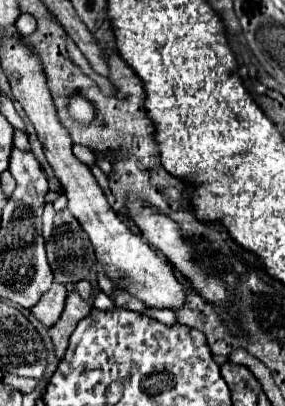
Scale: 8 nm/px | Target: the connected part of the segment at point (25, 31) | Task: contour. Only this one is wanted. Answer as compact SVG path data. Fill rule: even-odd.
M21 14L19 20L17 20L17 28L19 28L21 36L29 36L31 32L35 32L37 22L35 22L35 18L31 14Z

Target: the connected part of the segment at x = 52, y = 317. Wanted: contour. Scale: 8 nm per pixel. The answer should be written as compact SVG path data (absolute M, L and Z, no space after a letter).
M53 282L53 286L31 308L31 314L45 326L53 326L65 308L65 298L67 298L67 288L59 282Z

